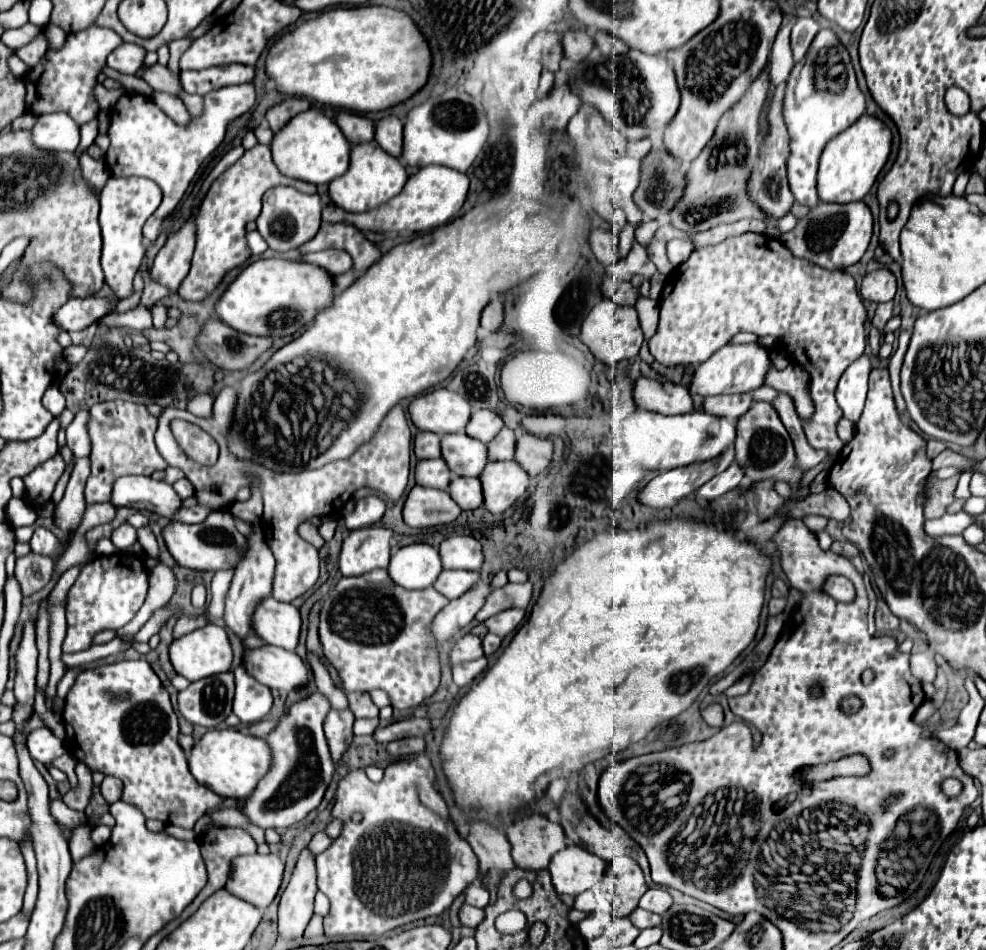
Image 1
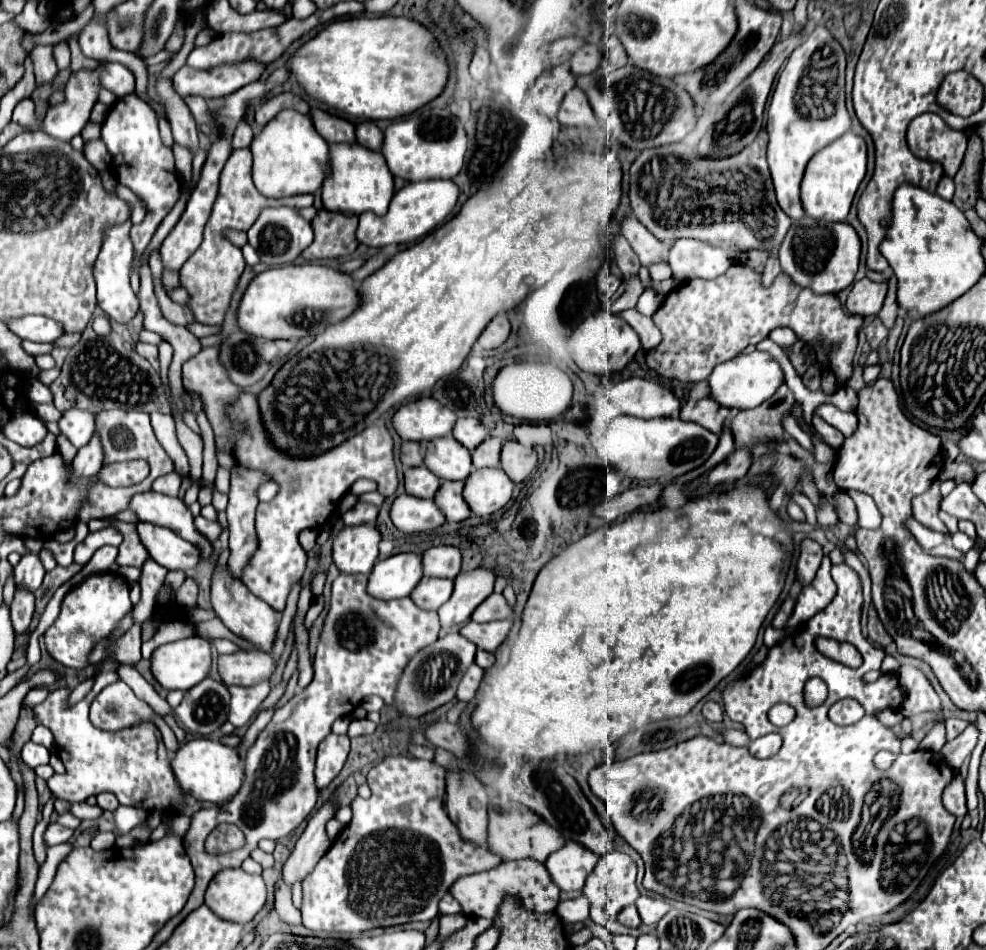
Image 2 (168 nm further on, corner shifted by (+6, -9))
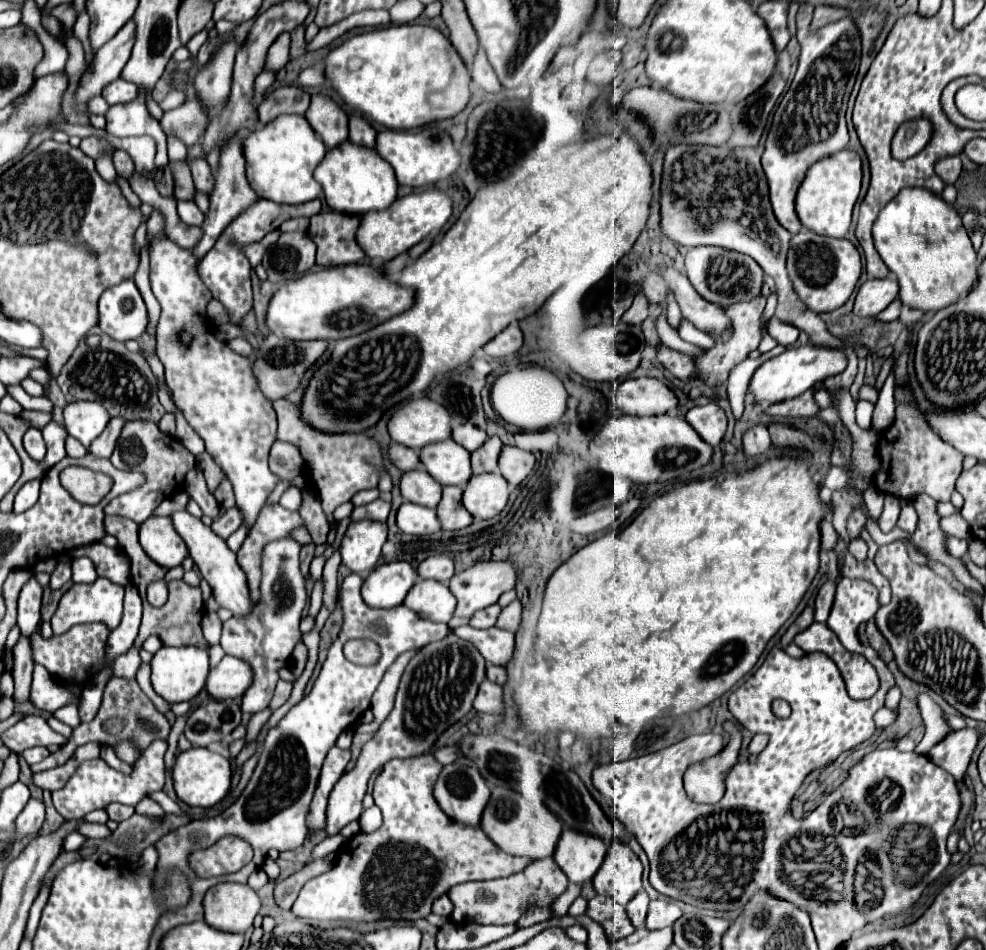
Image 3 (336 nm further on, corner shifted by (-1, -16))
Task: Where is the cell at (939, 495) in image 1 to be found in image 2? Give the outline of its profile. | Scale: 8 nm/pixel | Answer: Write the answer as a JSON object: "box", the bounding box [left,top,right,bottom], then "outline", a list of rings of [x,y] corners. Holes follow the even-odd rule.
{"box":[913,481,949,533],"outline":[[[935,481],[935,485],[923,493],[913,497],[913,517],[933,529],[933,531],[941,531],[941,533],[949,533],[949,529],[945,527],[945,523],[939,519],[939,503],[941,503],[941,493],[939,493],[939,481]]]}

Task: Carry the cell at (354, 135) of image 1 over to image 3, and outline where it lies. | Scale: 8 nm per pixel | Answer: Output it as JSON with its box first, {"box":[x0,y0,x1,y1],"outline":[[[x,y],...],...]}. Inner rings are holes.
{"box":[306,96,348,148],"outline":[[[312,96],[306,120],[328,148],[336,148],[348,140],[348,116],[326,96]]]}

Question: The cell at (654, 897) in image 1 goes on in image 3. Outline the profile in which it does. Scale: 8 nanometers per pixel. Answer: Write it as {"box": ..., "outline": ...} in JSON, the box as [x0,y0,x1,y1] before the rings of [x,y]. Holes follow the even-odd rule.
{"box":[646,898,680,930],"outline":[[[659,898],[650,902],[648,916],[646,916],[646,928],[648,930],[660,930],[666,926],[672,926],[680,918],[679,902],[671,898]]]}

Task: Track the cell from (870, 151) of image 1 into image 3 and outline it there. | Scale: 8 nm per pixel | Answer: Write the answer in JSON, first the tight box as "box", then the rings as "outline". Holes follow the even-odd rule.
{"box":[796,148,862,238],"outline":[[[846,148],[812,164],[796,196],[796,212],[800,216],[802,226],[822,236],[844,238],[850,228],[852,208],[860,196],[860,186],[862,186],[862,160],[854,150]]]}

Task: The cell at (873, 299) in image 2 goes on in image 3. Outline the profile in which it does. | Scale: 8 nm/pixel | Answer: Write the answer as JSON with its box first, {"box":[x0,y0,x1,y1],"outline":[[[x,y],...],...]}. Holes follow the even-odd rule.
{"box":[854,278,898,318],"outline":[[[892,278],[868,280],[856,294],[854,314],[862,318],[876,318],[898,296],[898,282]]]}

